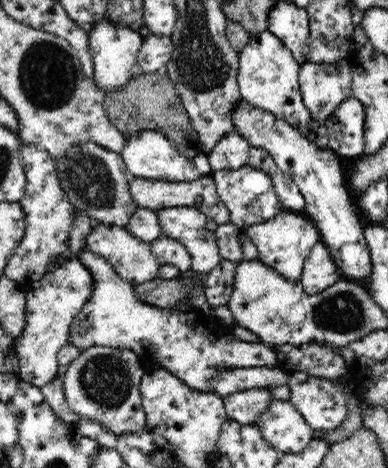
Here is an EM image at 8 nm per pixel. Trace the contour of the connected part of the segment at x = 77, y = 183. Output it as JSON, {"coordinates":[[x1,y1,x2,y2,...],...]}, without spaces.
{"coordinates":[[87,141,73,145,64,156,55,158,55,166,66,197,75,210,87,213,97,224,127,228,129,217,138,206,131,198,129,172,120,153,105,149,95,141]]}

